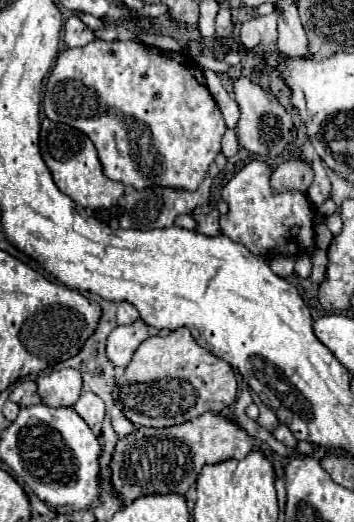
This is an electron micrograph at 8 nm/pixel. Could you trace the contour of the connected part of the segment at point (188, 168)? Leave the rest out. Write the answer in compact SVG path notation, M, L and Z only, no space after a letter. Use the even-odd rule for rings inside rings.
M95 40L81 48L63 50L47 80L43 110L49 120L85 132L99 152L105 176L137 190L149 186L197 190L209 170L209 164L221 150L221 138L225 134L221 110L207 90L203 72L195 60L143 42Z

